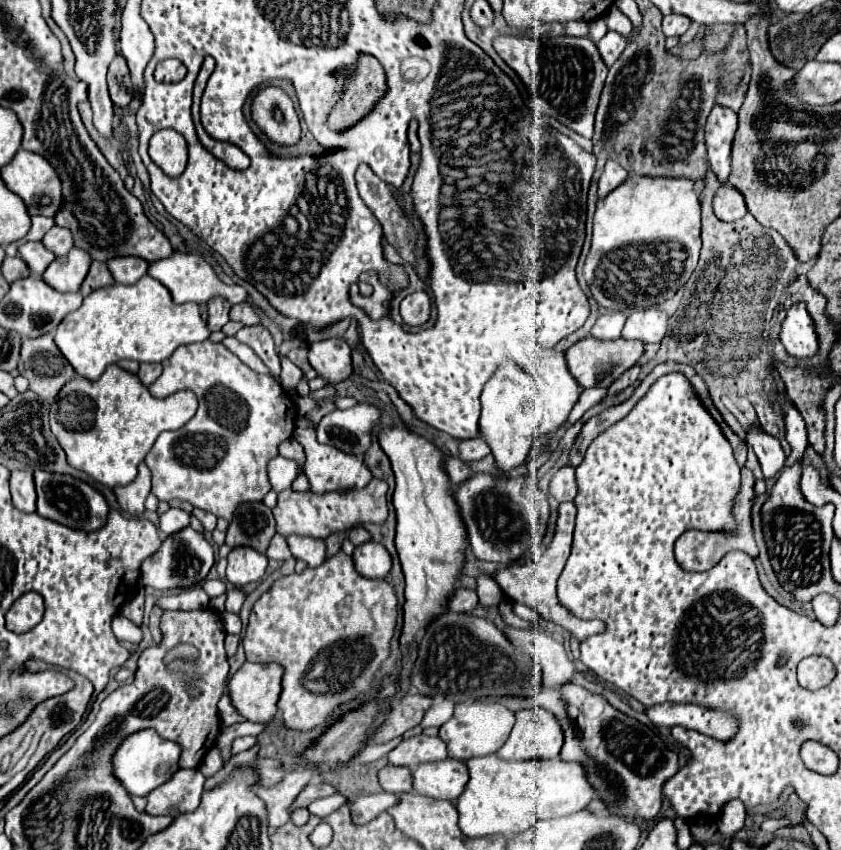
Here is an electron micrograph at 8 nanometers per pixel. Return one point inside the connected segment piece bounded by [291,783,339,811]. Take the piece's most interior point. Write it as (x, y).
(313, 791)

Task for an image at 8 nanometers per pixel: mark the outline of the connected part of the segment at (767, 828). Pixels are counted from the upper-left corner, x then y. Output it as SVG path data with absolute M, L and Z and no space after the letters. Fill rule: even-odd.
M767 818L762 823L762 831L774 833L777 829L782 827L789 827L791 825L790 819L784 818Z

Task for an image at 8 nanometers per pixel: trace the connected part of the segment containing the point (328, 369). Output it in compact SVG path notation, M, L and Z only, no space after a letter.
M323 339L309 345L309 363L327 385L345 381L351 373L351 347L343 339Z

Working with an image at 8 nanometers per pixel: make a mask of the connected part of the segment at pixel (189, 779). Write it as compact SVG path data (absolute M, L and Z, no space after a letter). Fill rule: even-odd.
M179 769L169 781L147 795L145 811L149 815L177 817L195 811L201 801L205 777L199 769Z

